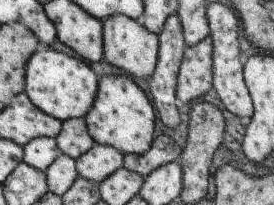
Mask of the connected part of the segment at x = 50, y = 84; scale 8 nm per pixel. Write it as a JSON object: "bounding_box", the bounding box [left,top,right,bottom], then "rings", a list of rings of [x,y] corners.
{"bounding_box":[24,46,100,122],"rings":[[[41,46],[41,51],[33,53],[27,63],[25,81],[27,83],[24,92],[29,96],[33,105],[64,122],[69,118],[87,115],[95,101],[100,78],[85,60],[50,49],[48,46]]]}

